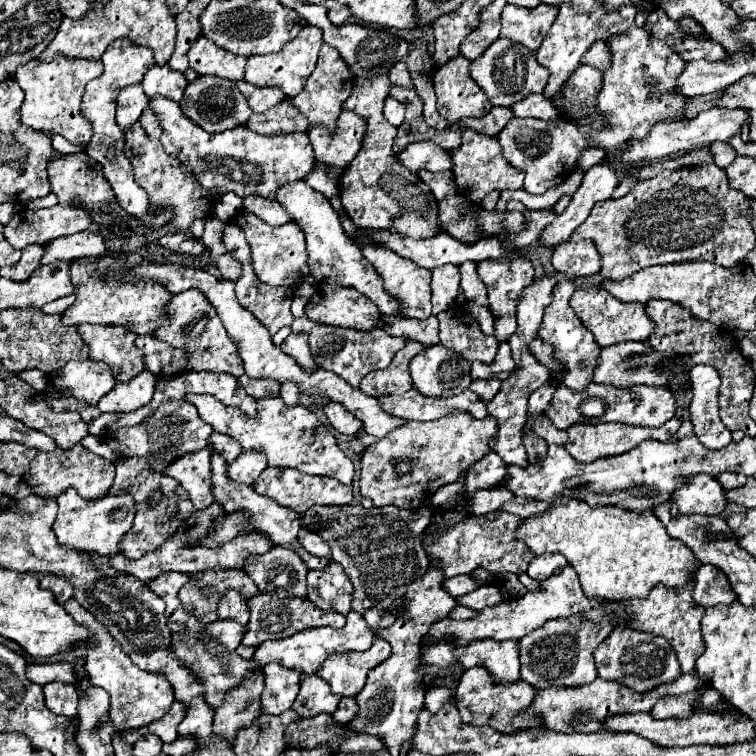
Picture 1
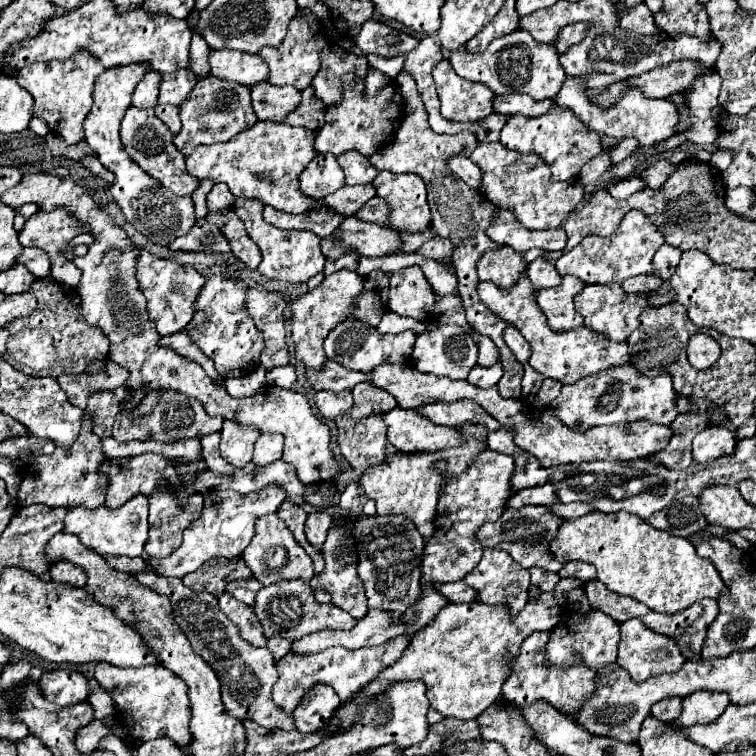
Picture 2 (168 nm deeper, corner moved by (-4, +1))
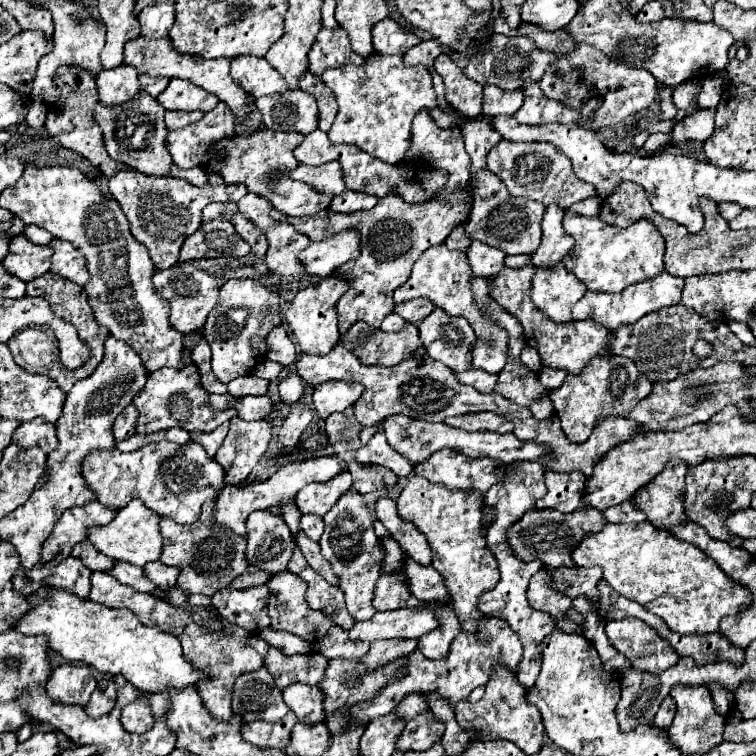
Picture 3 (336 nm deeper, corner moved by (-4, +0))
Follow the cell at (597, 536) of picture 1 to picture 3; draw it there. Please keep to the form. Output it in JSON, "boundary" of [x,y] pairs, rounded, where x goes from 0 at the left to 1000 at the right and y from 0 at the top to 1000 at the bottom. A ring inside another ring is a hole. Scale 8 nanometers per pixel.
{"boundary":[[[854,690],[802,693],[796,704],[778,706],[757,730],[762,749],[796,749],[799,767],[823,788],[873,815],[889,836],[942,839],[958,815],[971,815],[995,799],[987,775],[963,765],[955,751],[923,722]]]}

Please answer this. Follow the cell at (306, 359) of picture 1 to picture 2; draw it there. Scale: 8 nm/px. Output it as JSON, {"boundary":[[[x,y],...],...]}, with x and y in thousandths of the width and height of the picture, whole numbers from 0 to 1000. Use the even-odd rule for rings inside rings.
{"boundary":[[[444,358],[431,364],[431,369],[413,382],[410,388],[394,393],[386,403],[386,451],[389,470],[402,480],[405,488],[426,488],[431,480],[431,470],[426,462],[426,448],[452,425],[466,419],[468,396],[481,382],[481,366],[468,358]]]}

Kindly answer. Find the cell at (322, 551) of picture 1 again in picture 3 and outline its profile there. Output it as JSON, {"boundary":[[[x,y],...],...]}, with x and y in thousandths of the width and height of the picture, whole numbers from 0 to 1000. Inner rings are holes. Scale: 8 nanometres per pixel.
{"boundary":[[[402,680],[399,688],[399,701],[402,706],[410,712],[410,714],[423,714],[426,704],[429,704],[429,693],[426,693],[426,685],[418,683],[418,680]]]}

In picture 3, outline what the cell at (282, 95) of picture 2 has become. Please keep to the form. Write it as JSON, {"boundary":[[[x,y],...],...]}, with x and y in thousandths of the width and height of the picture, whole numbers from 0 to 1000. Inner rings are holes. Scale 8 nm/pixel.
{"boundary":[[[384,119],[378,124],[354,124],[339,132],[339,140],[354,172],[410,177],[421,169],[421,140],[410,122]]]}

